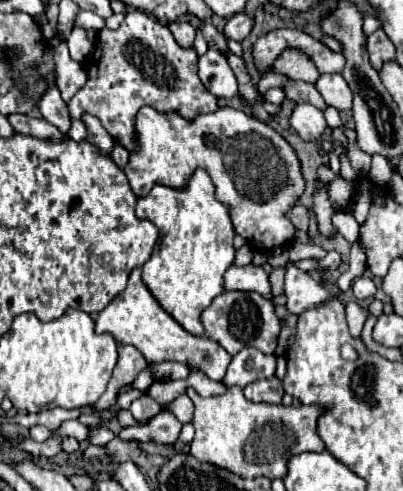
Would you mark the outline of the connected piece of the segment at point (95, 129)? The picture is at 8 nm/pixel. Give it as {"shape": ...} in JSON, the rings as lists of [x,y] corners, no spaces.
{"shape":[[[85,114],[85,118],[81,118],[81,120],[87,126],[87,140],[93,142],[103,154],[111,154],[111,150],[113,150],[113,138],[101,126],[101,122],[97,122],[97,118],[93,118],[91,114]]]}

